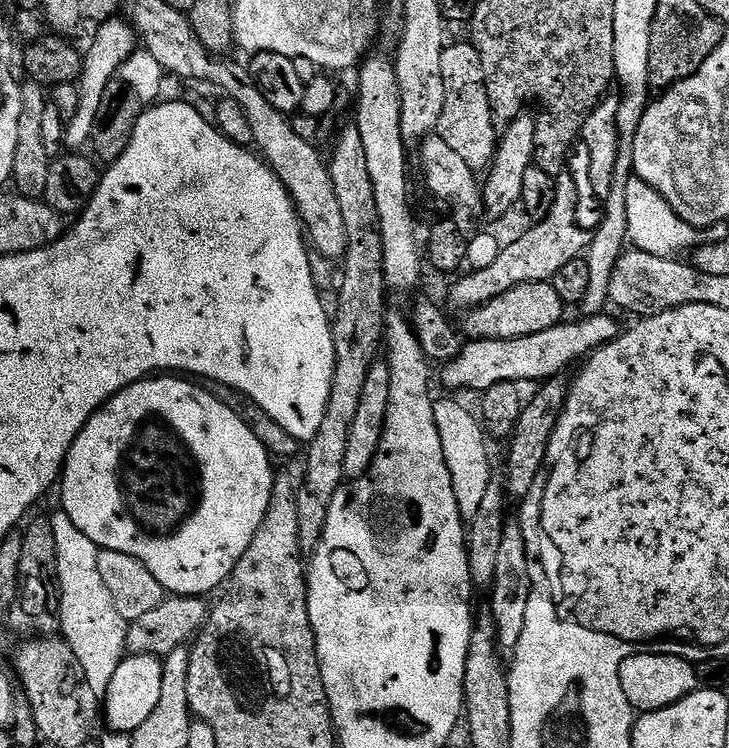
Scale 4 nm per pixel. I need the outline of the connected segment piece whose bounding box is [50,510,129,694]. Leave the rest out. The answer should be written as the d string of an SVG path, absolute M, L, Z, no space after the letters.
M62 510L57 511L56 517L51 517L50 523L58 550L60 632L70 650L74 650L78 662L82 662L90 690L103 694L108 691L110 678L114 678L114 670L118 670L124 661L129 621L118 614L118 606L114 606L114 598L110 598L110 590L106 590L106 582L102 582L102 570L98 570L101 549L90 542L90 538L86 538L86 534L82 534Z

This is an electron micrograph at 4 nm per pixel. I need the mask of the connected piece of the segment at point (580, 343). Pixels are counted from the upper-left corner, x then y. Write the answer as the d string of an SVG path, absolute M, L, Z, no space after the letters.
M609 314L584 316L580 320L569 319L550 326L538 334L513 340L468 340L456 358L445 363L444 384L448 388L469 388L475 394L498 386L498 382L520 384L524 380L555 380L572 363L583 361L611 340L616 340L622 331L622 325Z

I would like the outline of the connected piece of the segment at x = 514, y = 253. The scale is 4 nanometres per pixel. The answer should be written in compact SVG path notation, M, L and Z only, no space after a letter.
M557 187L554 210L550 210L544 221L533 223L529 228L529 232L522 233L513 244L505 243L500 249L498 258L494 258L494 262L491 266L486 266L486 270L472 270L467 273L469 276L459 277L461 280L448 292L448 300L460 311L460 314L467 314L472 309L498 298L498 294L506 294L506 290L514 290L514 286L551 282L554 274L558 274L558 270L562 270L566 262L581 259L588 251L590 236L587 231L584 233L576 225L576 192L572 188Z

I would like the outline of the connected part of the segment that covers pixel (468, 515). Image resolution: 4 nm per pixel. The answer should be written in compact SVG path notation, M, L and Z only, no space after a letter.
M456 400L435 401L434 426L438 426L438 438L442 438L442 454L446 458L446 470L450 470L450 486L454 486L458 514L465 522L470 522L478 515L486 495L486 486L494 478L492 464L488 461L489 441L473 409L471 412L470 409L463 408Z

